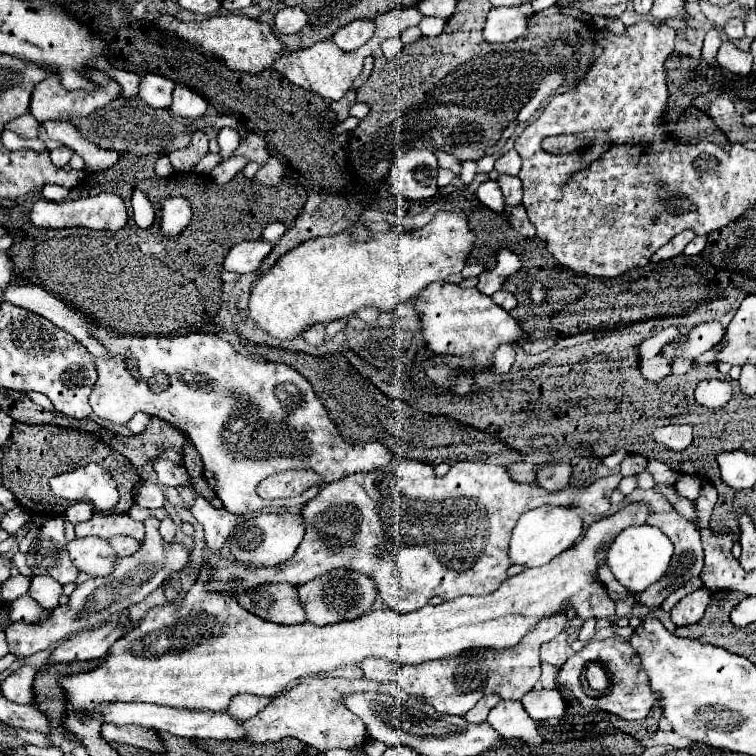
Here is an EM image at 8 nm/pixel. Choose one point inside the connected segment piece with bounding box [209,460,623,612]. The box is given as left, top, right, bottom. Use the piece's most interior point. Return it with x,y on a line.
423,536

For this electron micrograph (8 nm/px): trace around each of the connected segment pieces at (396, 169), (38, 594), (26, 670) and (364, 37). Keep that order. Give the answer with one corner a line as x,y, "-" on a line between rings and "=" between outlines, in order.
407,150
391,166
389,190
399,198
427,200
439,192
437,158
431,150
=
33,576
29,596
35,598
43,608
53,610
59,604
59,596
63,594
63,588
57,580
49,576
=
21,666
19,672
13,672
1,682
3,696
15,704
35,704
35,674
37,670
33,666
=
359,20
347,24
345,28
339,28
339,32
333,34
333,42
345,52
353,52
361,48
367,40
371,40
373,34
375,34
375,24
371,20

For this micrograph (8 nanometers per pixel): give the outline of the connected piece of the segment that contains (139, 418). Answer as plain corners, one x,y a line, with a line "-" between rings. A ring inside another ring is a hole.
137,412
129,422
127,422
127,430
129,430
129,434
131,436
135,436
135,434
141,434
145,428
147,428
147,424
149,424
149,414
143,414
143,412

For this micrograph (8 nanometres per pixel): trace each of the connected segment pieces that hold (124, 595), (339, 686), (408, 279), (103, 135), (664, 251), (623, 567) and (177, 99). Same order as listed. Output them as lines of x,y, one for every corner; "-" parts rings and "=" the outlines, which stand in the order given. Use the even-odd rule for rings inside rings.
149,516
145,522
145,542
139,552
127,558
119,558
113,566
113,572
109,576
95,576
87,578
81,582
73,594
69,596
67,606
57,606
43,622
37,624
25,624
25,622
13,622
7,626
7,642
9,642
9,652
17,660
25,660
51,644
59,642
61,638
89,630
99,626
101,622
109,620
113,614
127,610
131,604
137,604
145,600
155,588
159,588
167,576
173,572
179,572
187,568
189,564
189,552
181,544
163,544
159,536
159,520
155,516
=
363,676
361,678
309,678
273,696
271,702
259,714
243,722
245,740
253,744
263,744
289,736
301,740
303,744
313,746
323,754
333,748
365,746
369,742
365,724
343,704
345,696
357,692
383,692
383,686
=
449,210
435,212
433,220
419,230
405,232
401,226
393,226
391,232
373,234
373,238
363,244
349,240
347,232
329,238
313,238
283,254
275,262
275,266
253,284
253,292
249,296
249,316
265,334
283,342
301,336
317,322
333,322
343,318
347,320
367,306
377,308
379,312
393,312
395,308
399,308
399,304
415,298
431,282
459,274
465,266
465,258
469,256
471,246
473,234
469,232
467,222
=
117,98
109,102
105,108
93,112
85,120
71,120
85,138
95,142
101,148
113,148
117,152
133,152
133,154
153,154
153,152
171,152
177,148
185,148
191,142
191,134
185,130
185,122
173,118
167,110
157,110
145,104
141,98
=
687,230
681,232
681,234
677,234
677,236
673,236
659,252
653,254
651,262
661,262
661,260
669,260
669,258
679,256
679,254
683,252
683,248
685,248
693,238
695,238
695,234
693,234
693,232
687,232
=
645,524
645,526
633,526
629,530
623,530
615,538
615,542
607,552
607,564
621,586
625,586
631,594
641,594
667,574
671,556
673,556
671,540
659,528
=
177,84
173,90
173,104
171,110
175,116
181,118
199,118
205,114
207,110
207,100
203,96
199,96
197,92
193,92
191,88
187,88
185,84

